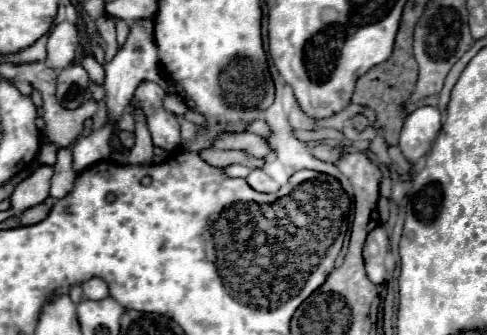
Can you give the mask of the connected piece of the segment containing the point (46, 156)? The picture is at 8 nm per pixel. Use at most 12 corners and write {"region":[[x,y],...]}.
{"region":[[44,144],[38,162],[52,166],[56,162],[56,144]]}

